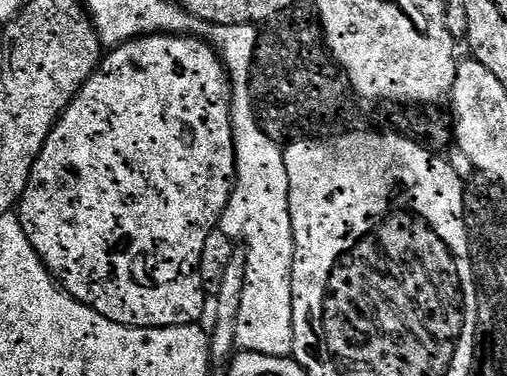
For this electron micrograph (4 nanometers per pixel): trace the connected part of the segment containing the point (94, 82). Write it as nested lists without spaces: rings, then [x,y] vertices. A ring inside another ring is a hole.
[[[152,33],[133,41],[123,41],[103,56],[97,71],[82,84],[82,90],[72,99],[48,135],[32,167],[22,199],[16,206],[16,216],[20,227],[24,227],[24,235],[28,235],[28,243],[32,243],[46,270],[69,297],[92,307],[92,311],[104,315],[104,319],[112,319],[112,323],[133,329],[163,329],[201,322],[202,312],[208,309],[208,291],[202,285],[198,270],[200,251],[204,251],[204,239],[219,228],[234,180],[230,94],[226,68],[222,66],[222,58],[215,46],[193,35]]]

